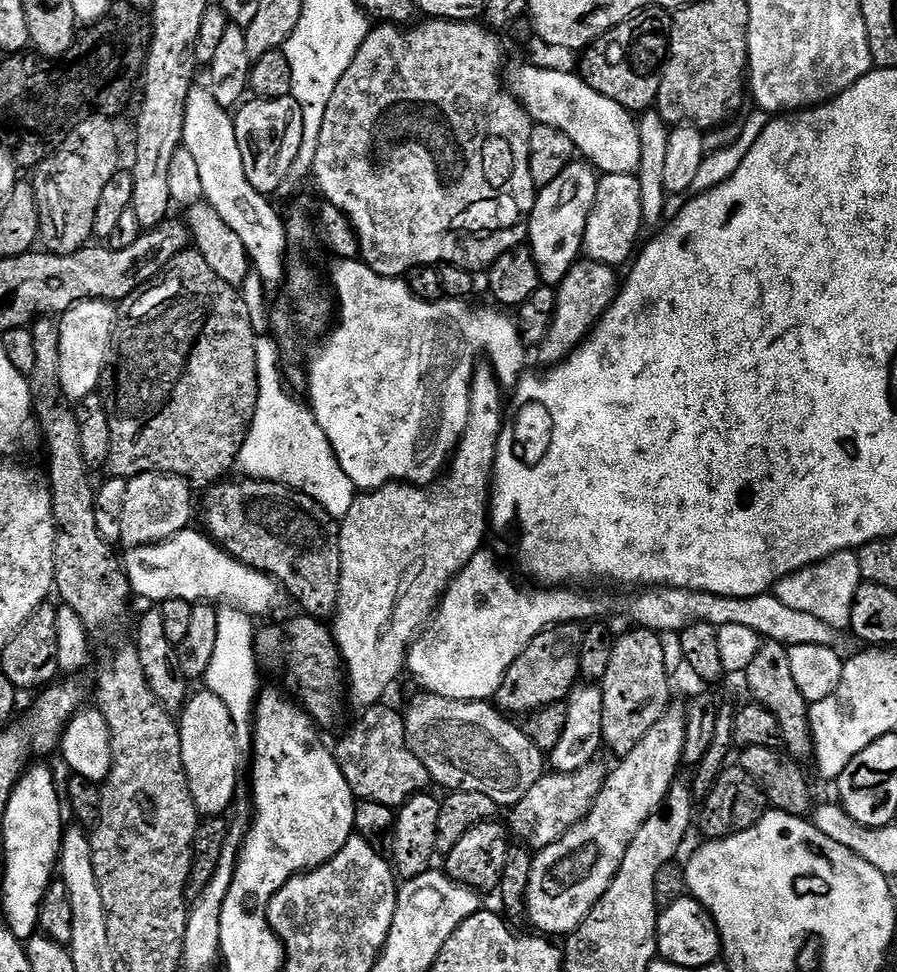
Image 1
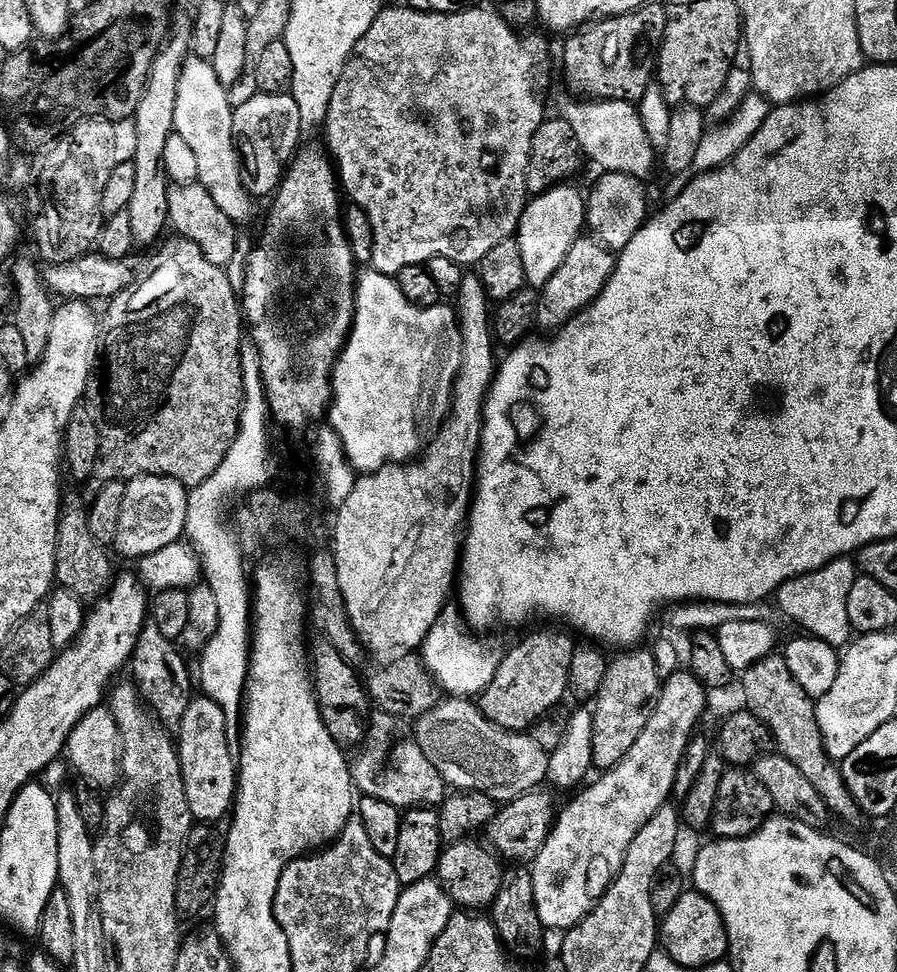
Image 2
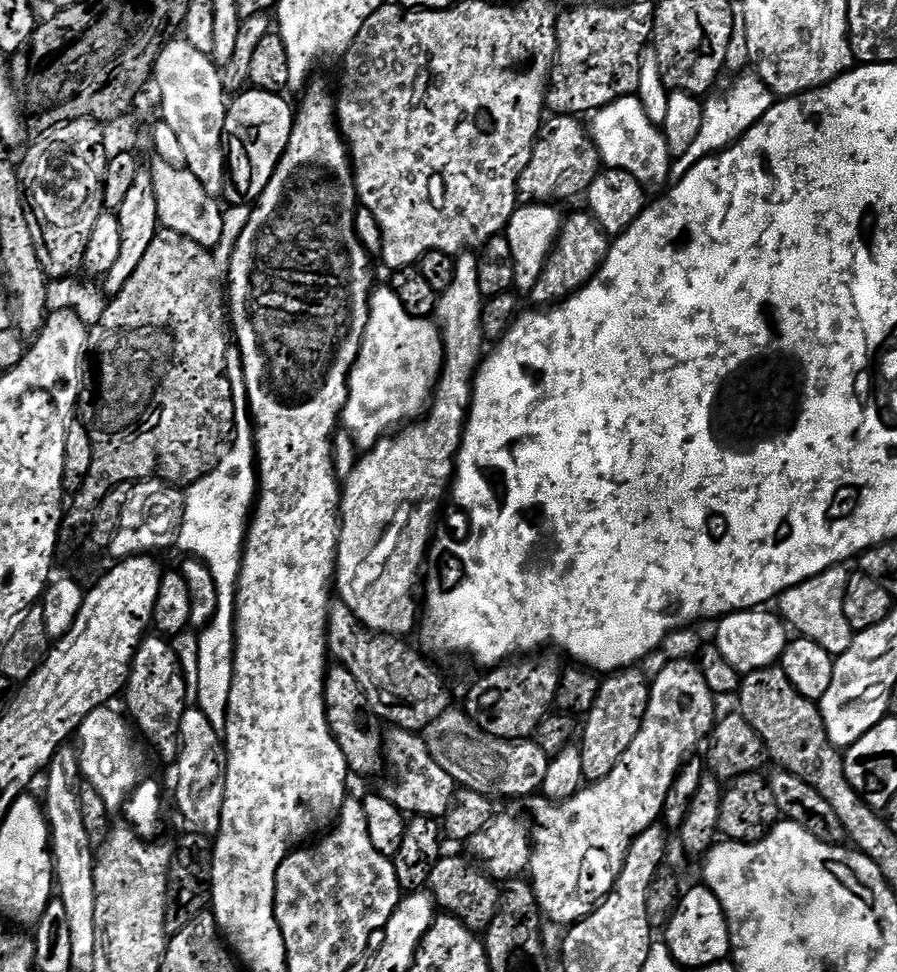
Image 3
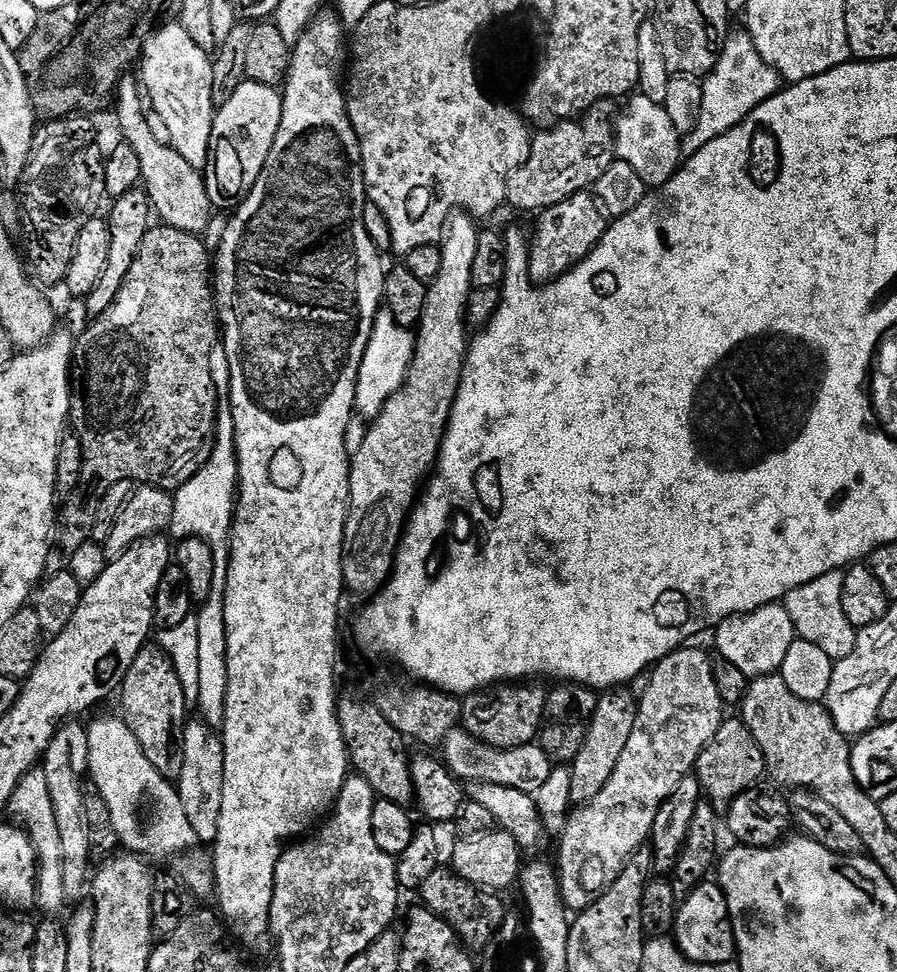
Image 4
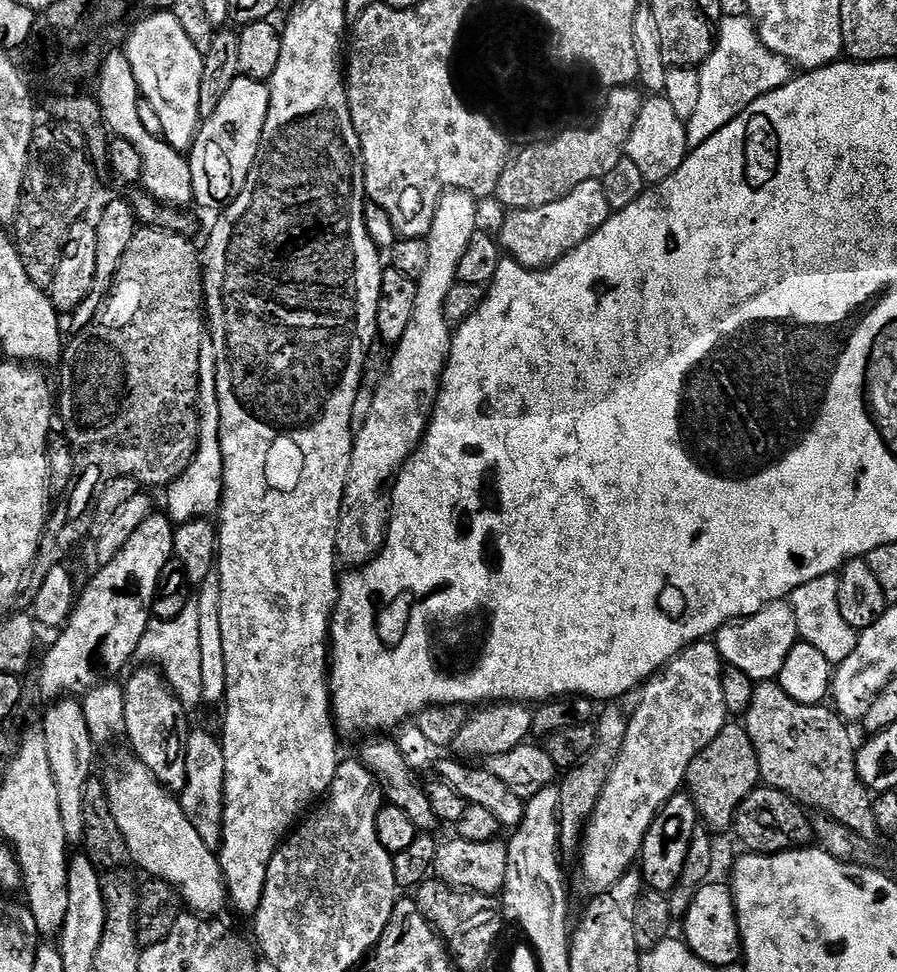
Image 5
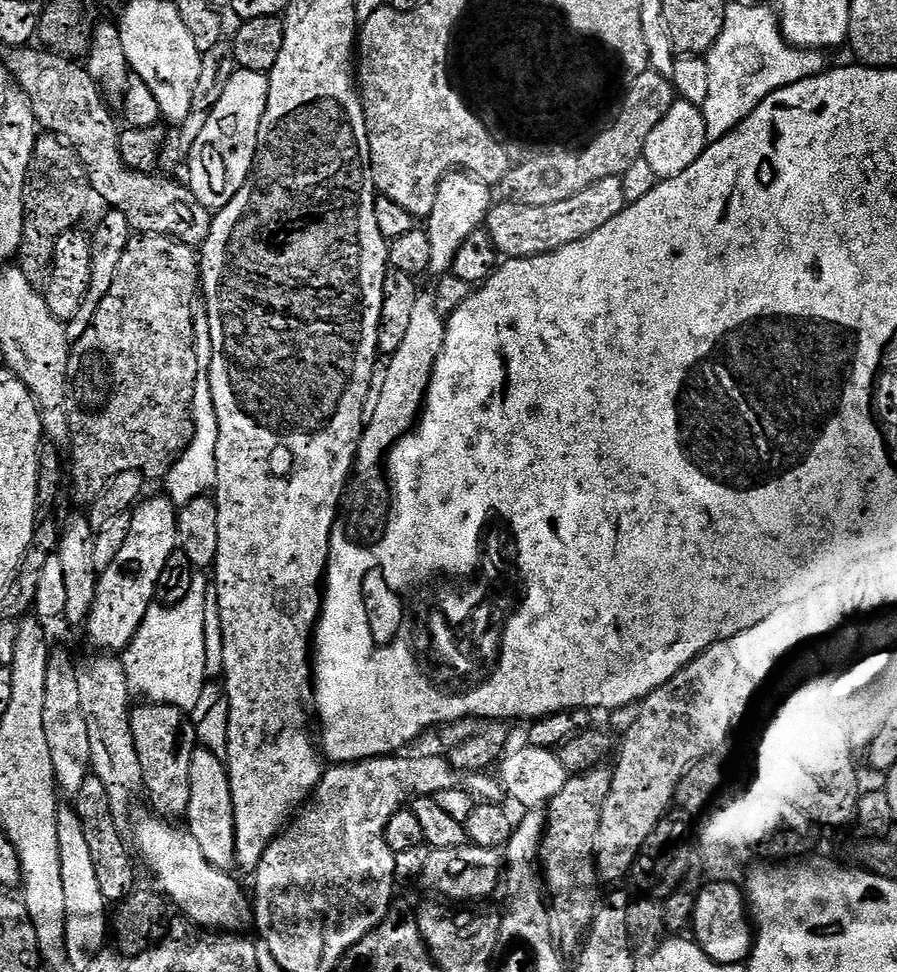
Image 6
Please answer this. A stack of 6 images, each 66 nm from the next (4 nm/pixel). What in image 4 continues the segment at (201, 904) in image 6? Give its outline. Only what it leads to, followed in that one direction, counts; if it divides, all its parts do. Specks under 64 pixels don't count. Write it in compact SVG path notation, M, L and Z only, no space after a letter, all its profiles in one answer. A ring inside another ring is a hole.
M119 715L104 716L93 724L89 723L87 729L90 746L88 776L102 794L106 810L110 810L110 822L121 845L129 853L152 862L172 860L171 871L193 897L211 897L216 891L216 872L212 869L212 858L201 847L198 834L194 834L194 826L190 826L190 818L186 818L186 810L182 810L179 787L154 770L150 758L142 754L138 738L134 738L130 726L126 726ZM144 803L152 804L145 824L140 821L140 807Z

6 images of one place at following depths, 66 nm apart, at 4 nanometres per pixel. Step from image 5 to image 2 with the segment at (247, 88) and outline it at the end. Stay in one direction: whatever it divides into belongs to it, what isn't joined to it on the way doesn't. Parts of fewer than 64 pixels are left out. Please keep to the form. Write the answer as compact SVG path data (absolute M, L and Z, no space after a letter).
M255 94L235 109L232 134L236 137L236 151L240 153L242 182L253 198L271 197L284 178L285 171L301 147L298 102L291 94Z

